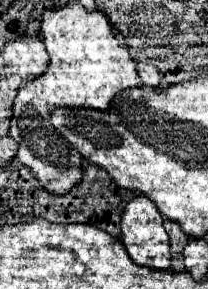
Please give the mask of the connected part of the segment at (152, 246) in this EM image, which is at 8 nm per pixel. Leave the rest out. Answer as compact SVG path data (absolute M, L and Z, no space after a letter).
M136 195L122 213L122 243L138 265L146 265L152 269L168 269L170 267L170 245L168 245L168 233L162 227L162 215L158 213L156 205L146 197L146 195Z

